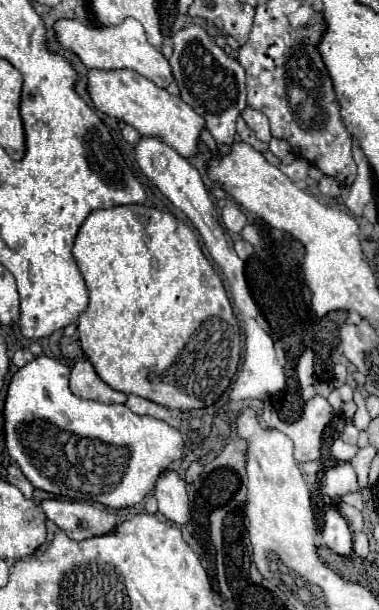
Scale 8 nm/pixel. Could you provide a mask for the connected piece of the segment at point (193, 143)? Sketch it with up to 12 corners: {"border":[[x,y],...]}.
{"border":[[90,70],[98,110],[184,158],[206,120],[134,70]]}

